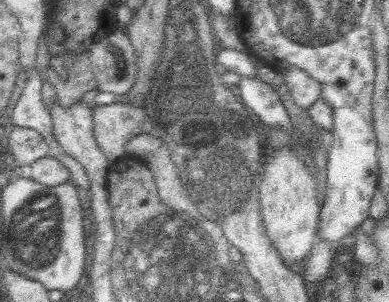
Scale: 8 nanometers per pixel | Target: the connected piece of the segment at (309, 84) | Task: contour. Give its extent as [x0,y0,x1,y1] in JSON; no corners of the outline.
[285,66,320,110]

